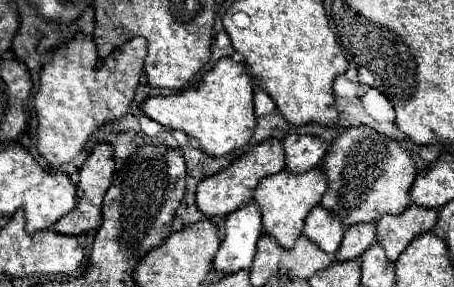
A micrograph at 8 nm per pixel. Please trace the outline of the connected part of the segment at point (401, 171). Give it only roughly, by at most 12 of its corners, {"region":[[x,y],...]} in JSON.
{"region":[[346,129],[322,159],[320,205],[346,227],[410,205],[414,159]]}

